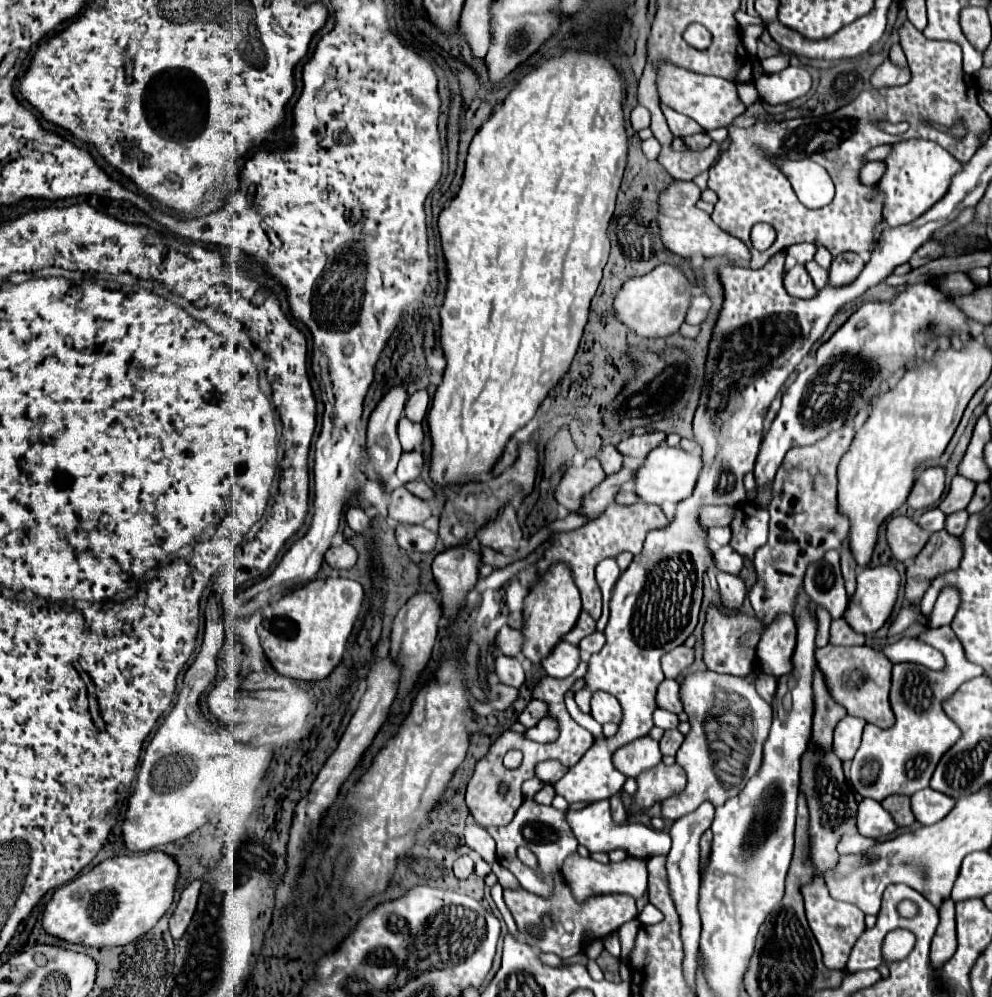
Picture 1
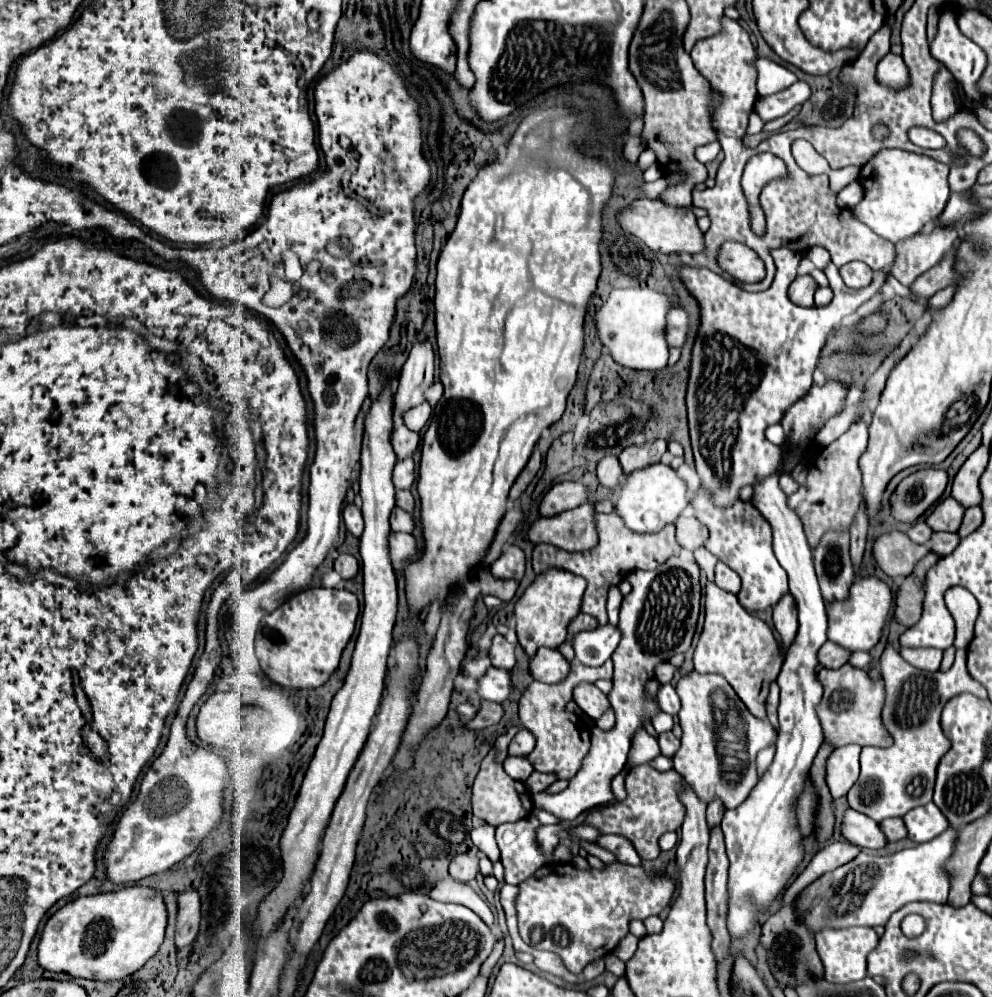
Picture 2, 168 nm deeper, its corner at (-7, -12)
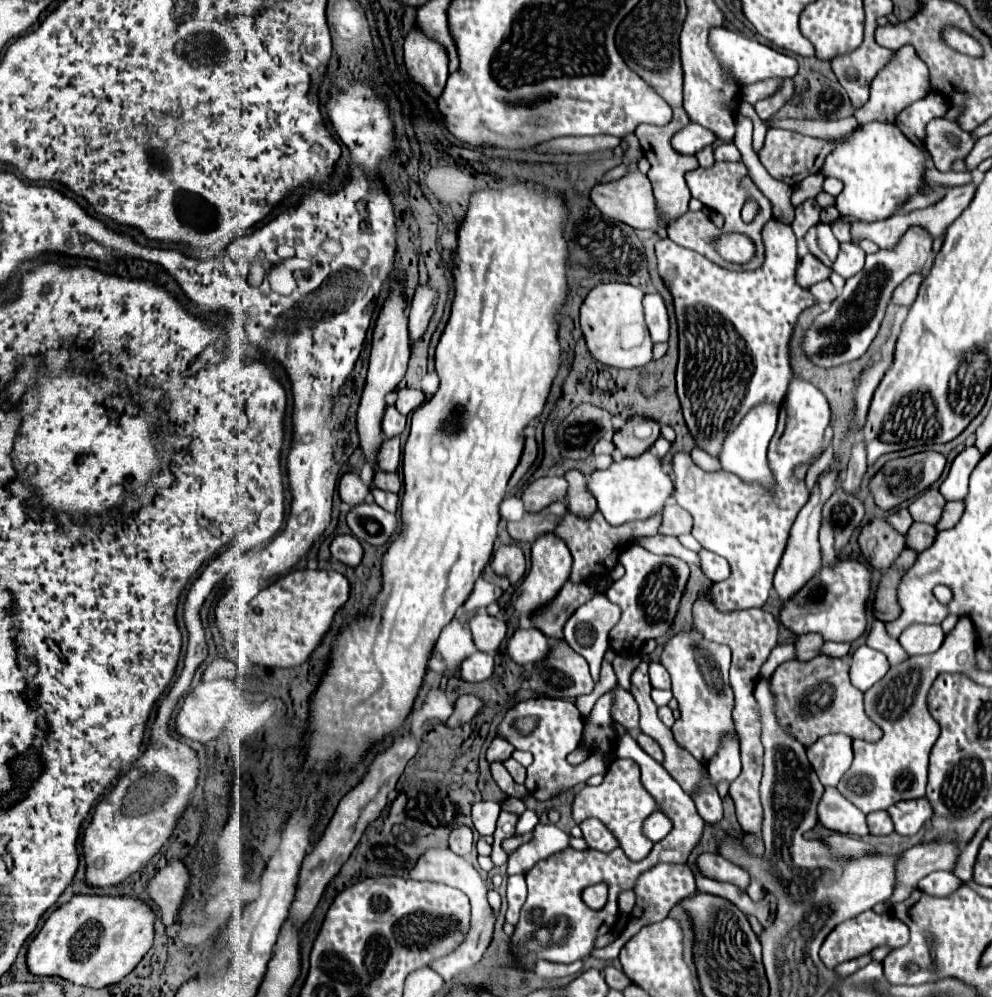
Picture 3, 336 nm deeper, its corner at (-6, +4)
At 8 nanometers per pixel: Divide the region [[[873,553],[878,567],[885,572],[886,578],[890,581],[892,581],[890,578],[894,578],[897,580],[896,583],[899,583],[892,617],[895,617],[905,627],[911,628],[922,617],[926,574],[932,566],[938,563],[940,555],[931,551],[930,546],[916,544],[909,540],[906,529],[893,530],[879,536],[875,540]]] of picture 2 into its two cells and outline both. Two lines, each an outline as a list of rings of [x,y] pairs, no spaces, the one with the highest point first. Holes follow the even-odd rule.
[[[897,529],[882,534],[874,543],[873,553],[878,567],[885,572],[886,578],[897,580],[900,583],[906,579],[913,568],[922,560],[928,552],[930,546],[916,544],[909,540],[906,529]]]
[[[928,552],[913,568],[913,572],[898,584],[892,617],[911,628],[922,617],[926,574],[940,560],[936,552]]]

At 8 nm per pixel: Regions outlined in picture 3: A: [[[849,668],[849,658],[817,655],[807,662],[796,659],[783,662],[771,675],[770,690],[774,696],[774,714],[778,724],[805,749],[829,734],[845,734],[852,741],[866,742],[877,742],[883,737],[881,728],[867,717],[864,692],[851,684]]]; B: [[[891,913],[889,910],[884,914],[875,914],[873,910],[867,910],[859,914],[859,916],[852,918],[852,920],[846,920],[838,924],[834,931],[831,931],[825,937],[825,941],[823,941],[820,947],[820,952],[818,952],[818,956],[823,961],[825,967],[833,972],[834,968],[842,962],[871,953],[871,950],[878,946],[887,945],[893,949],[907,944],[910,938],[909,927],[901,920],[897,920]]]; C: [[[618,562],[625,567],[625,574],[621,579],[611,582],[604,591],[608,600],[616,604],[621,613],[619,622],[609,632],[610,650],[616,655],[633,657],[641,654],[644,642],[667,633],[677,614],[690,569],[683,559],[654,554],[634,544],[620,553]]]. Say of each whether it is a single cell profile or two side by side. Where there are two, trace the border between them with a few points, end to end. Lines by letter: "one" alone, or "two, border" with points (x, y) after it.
A: one
B: one
C: one

